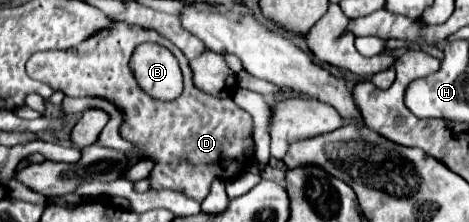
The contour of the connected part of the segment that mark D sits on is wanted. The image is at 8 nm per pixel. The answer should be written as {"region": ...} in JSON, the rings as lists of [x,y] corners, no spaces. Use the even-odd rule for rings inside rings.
{"region":[[[112,21],[110,27],[96,31],[72,49],[34,53],[26,63],[26,73],[32,79],[50,85],[54,91],[62,91],[66,97],[102,97],[114,103],[122,111],[122,139],[140,147],[142,159],[154,161],[154,169],[148,175],[152,191],[172,189],[202,203],[210,193],[214,179],[230,181],[254,159],[256,145],[252,139],[254,123],[250,113],[236,107],[230,97],[218,99],[194,87],[184,53],[156,31]],[[146,41],[170,49],[178,59],[184,77],[184,91],[178,99],[166,103],[150,99],[134,83],[128,59],[134,47]]]}

